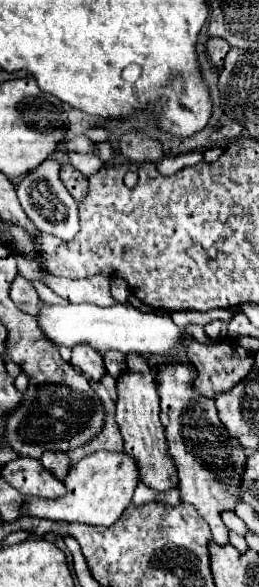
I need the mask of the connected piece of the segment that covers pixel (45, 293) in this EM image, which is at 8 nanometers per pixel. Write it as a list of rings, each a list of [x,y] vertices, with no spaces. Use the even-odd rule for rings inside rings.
[[[35,281],[33,285],[35,285],[35,289],[37,289],[37,293],[39,293],[39,299],[41,299],[43,303],[47,303],[47,305],[65,305],[65,303],[69,303],[67,299],[55,295],[55,293],[53,293],[49,287],[45,287],[43,283]]]

